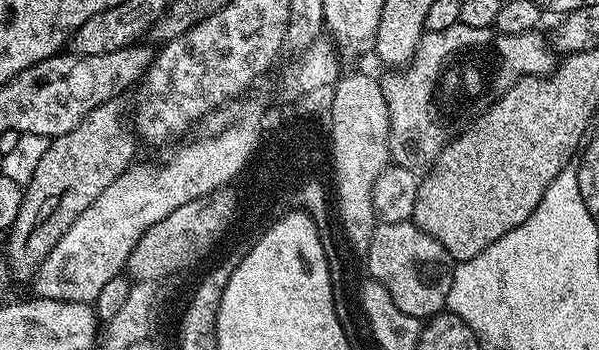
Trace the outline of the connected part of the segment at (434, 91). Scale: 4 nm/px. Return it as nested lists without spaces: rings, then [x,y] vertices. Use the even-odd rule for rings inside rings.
[[[459,23],[425,32],[420,38],[420,45],[412,60],[395,71],[388,71],[380,81],[388,108],[389,158],[404,169],[427,170],[439,157],[441,149],[464,132],[469,124],[487,111],[497,99],[506,95],[506,91],[510,91],[514,83],[518,83],[523,77],[535,77],[549,72],[554,65],[553,54],[546,46],[545,40],[543,43],[538,34],[539,32],[533,31],[522,35],[506,35],[492,29],[466,27]],[[428,89],[432,117],[428,117]]]

